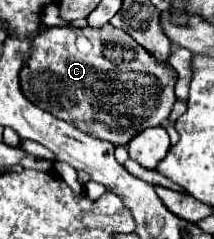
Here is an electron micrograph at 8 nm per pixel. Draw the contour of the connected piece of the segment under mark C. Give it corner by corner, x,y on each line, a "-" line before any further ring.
110,23
100,29
56,27
38,35
34,39
34,53
20,71
20,83
24,95
40,109
72,123
90,137
110,141
114,145
126,145
126,141
132,141
136,133
162,125
176,103
176,71
166,61
156,61
156,57
140,47
128,33
112,27

